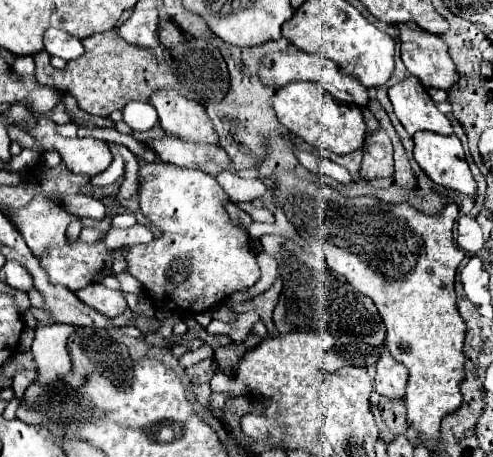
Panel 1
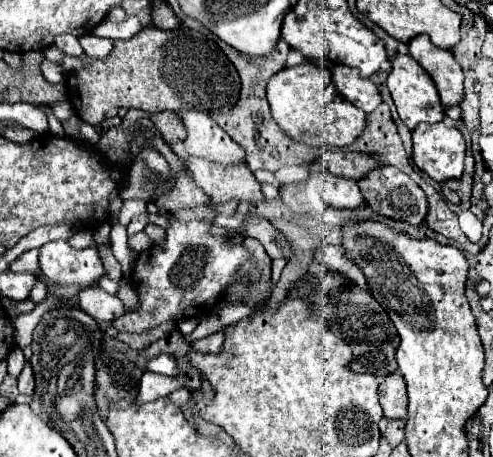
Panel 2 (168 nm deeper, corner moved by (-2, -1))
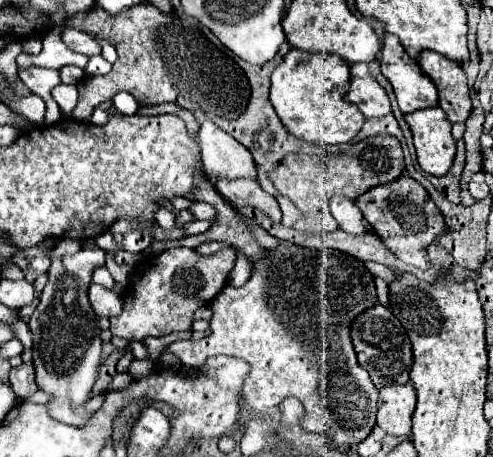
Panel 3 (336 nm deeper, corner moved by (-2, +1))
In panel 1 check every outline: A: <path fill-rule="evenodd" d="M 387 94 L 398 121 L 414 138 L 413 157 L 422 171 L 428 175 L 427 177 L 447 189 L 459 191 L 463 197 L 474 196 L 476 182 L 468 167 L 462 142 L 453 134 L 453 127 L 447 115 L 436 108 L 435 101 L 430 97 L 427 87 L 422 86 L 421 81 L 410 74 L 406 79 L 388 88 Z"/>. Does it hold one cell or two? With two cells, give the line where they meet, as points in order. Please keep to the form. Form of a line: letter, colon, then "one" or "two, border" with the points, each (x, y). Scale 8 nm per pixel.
A: two, border (452, 134), (420, 130), (413, 136)

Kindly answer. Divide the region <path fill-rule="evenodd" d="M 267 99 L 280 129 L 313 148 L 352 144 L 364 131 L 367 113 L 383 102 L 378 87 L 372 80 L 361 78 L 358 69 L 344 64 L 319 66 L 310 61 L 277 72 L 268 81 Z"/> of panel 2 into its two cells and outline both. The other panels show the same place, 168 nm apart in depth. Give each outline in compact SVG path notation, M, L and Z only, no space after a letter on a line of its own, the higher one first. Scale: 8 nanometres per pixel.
M305 62L293 68L287 68L277 72L268 81L267 99L271 108L272 117L280 129L297 142L302 142L313 148L337 147L341 148L352 144L359 138L366 126L367 113L354 106L346 98L337 93L333 86L333 78L330 66L319 66L314 62Z
M344 64L330 65L330 69L337 93L360 110L372 112L383 102L378 87L372 80L361 78L358 69Z

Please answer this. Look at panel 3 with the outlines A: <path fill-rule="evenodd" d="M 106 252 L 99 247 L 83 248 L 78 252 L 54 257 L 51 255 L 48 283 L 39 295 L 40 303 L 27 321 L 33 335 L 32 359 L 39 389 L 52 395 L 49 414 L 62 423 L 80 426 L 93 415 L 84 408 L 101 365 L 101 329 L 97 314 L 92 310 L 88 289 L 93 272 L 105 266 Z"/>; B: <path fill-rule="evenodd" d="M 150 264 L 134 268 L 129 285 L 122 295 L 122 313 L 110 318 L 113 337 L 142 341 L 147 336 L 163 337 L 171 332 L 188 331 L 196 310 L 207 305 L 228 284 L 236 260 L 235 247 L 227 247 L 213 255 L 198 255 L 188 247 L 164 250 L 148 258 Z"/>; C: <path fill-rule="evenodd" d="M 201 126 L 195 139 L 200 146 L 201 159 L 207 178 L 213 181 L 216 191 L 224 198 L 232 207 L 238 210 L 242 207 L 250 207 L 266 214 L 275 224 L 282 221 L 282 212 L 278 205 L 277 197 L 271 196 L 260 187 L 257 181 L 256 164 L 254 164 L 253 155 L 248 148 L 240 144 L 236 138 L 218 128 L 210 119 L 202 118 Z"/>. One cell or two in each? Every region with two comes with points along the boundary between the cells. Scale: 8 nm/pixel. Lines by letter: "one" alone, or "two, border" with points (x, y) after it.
A: one
B: one
C: two, border (255, 179), (240, 177), (235, 179), (214, 178), (212, 180)

